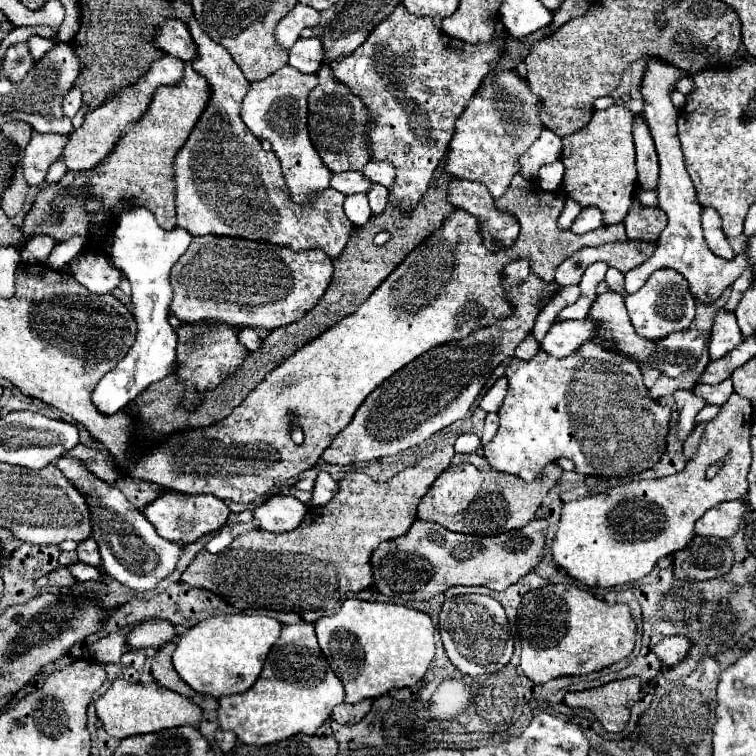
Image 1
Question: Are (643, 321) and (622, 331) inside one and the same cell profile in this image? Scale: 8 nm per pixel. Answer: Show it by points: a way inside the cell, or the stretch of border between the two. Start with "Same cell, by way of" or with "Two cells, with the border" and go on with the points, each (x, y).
Two cells, with the border (623, 296), (625, 308), (633, 328), (645, 340), (662, 340), (662, 337), (667, 337), (670, 333), (689, 329)

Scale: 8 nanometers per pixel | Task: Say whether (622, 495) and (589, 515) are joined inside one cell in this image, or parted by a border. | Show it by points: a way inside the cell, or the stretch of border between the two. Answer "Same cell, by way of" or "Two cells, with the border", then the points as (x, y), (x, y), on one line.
Same cell, by way of (606, 507)

